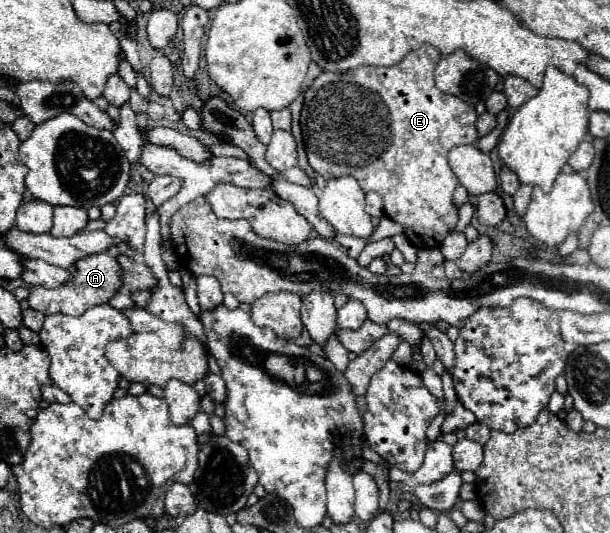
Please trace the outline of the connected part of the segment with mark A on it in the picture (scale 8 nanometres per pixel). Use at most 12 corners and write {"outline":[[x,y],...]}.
{"outline":[[125,242],[75,264],[65,286],[33,286],[29,304],[81,316],[121,288],[117,254]]}

